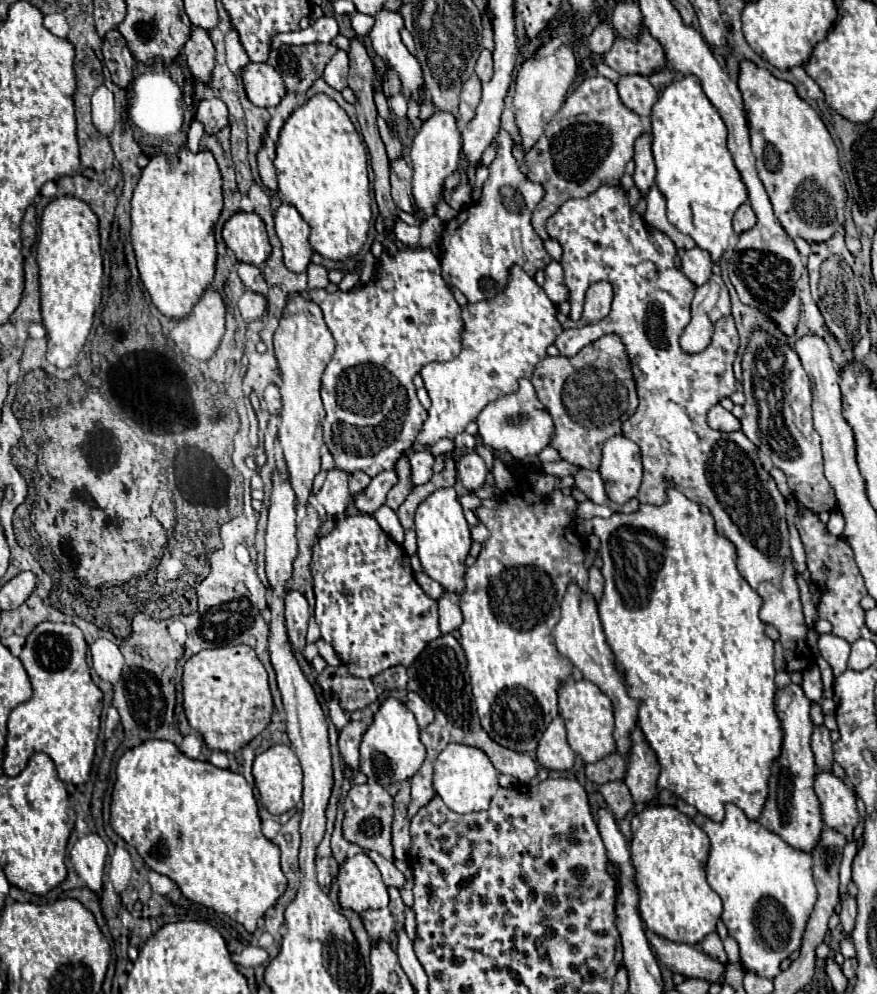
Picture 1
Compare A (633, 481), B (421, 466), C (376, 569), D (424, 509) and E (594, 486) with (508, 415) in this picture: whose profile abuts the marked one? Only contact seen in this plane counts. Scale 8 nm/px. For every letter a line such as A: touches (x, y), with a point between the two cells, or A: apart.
A: apart
B: apart
C: apart
D: apart
E: apart

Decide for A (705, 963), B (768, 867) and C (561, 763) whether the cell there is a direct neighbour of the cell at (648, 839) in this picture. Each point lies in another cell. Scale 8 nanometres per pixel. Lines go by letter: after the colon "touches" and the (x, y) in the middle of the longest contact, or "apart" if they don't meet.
A: touches (671, 940)
B: touches (705, 866)
C: apart

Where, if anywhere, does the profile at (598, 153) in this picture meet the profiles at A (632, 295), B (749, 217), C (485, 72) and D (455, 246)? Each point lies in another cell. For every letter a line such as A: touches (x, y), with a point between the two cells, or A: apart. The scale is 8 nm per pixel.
A: touches (575, 198)
B: apart
C: apart
D: touches (536, 205)

